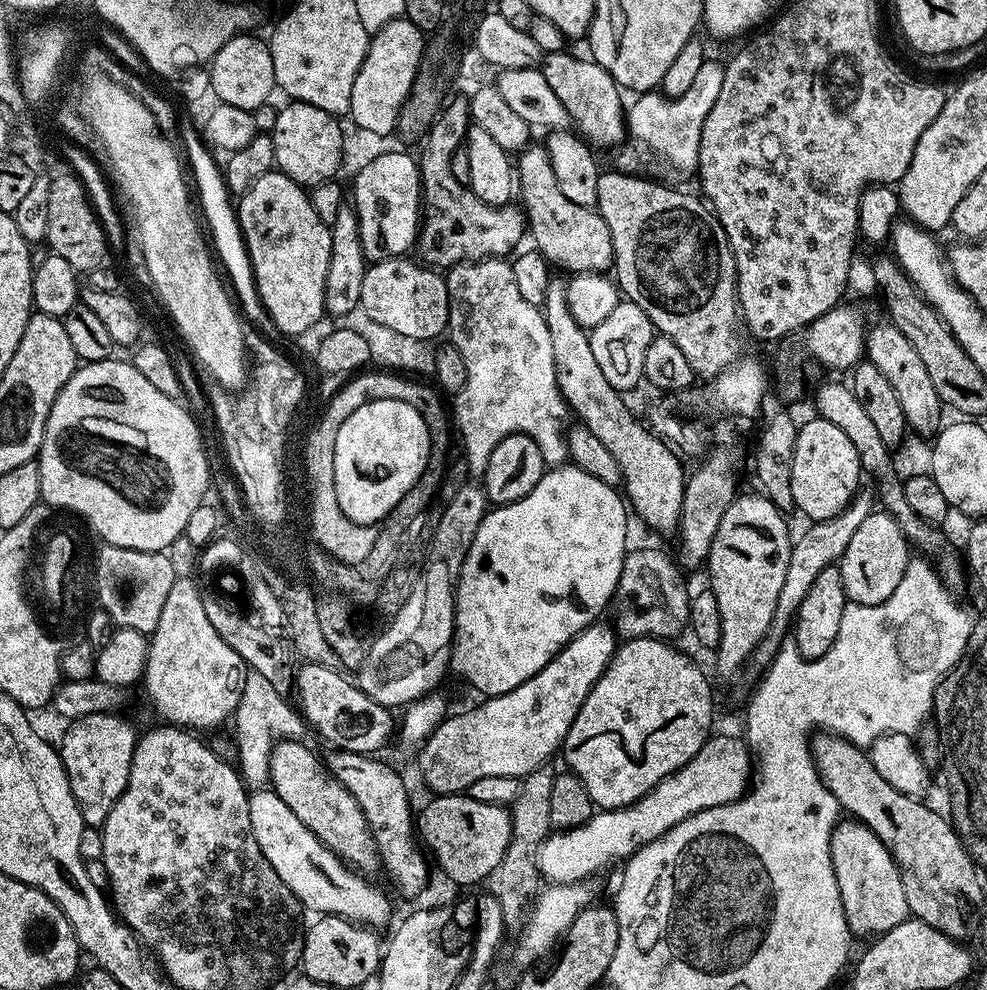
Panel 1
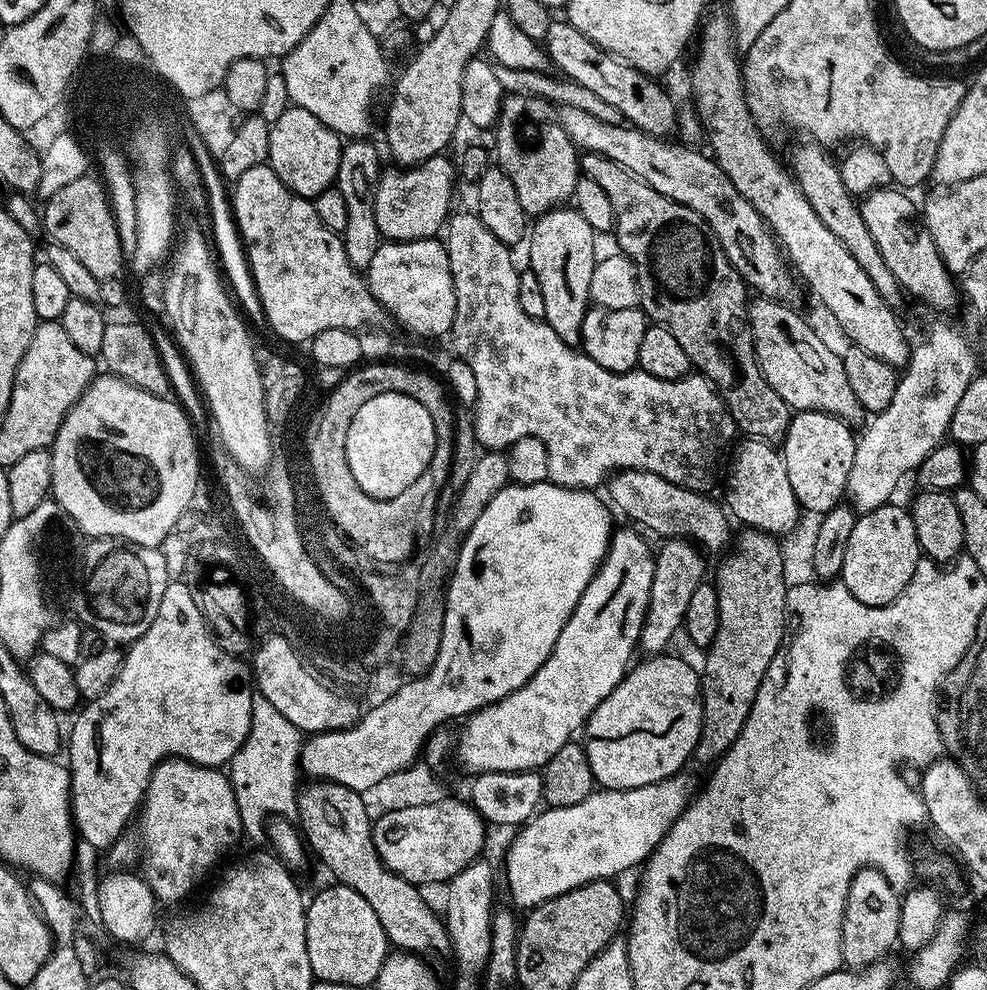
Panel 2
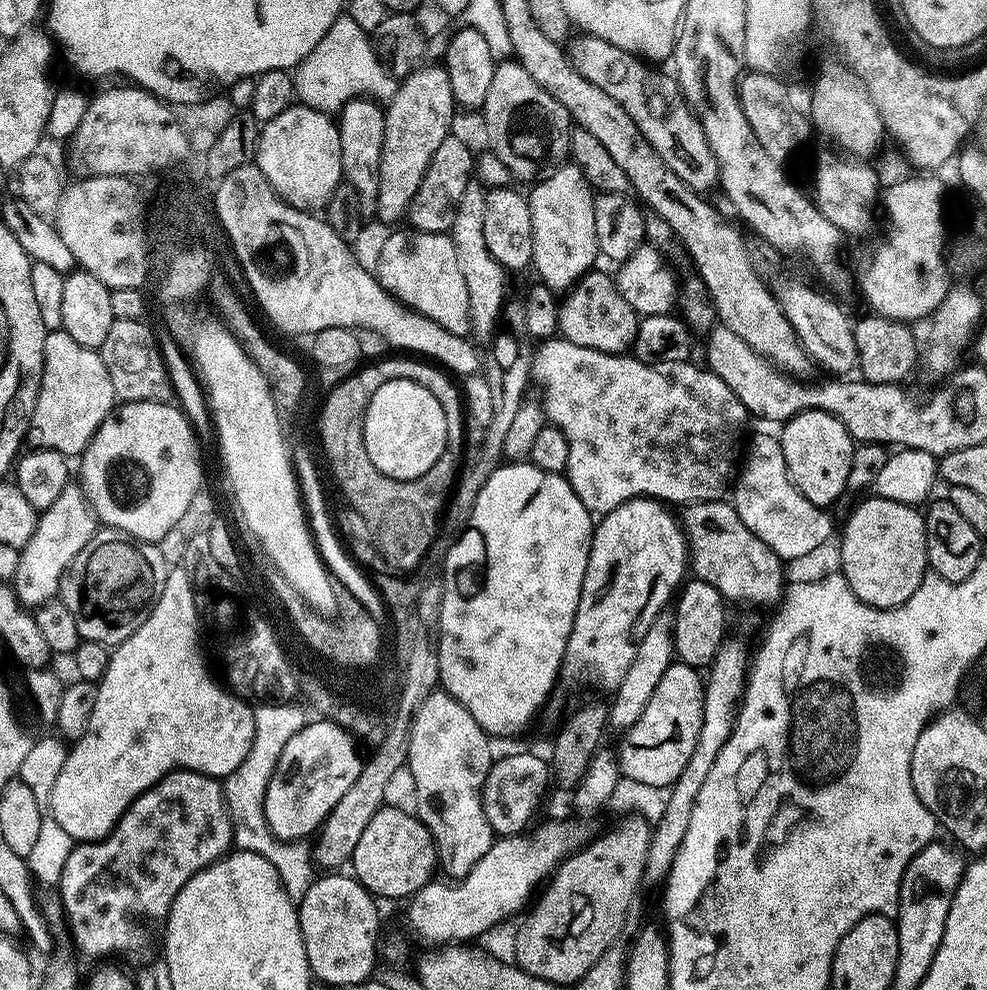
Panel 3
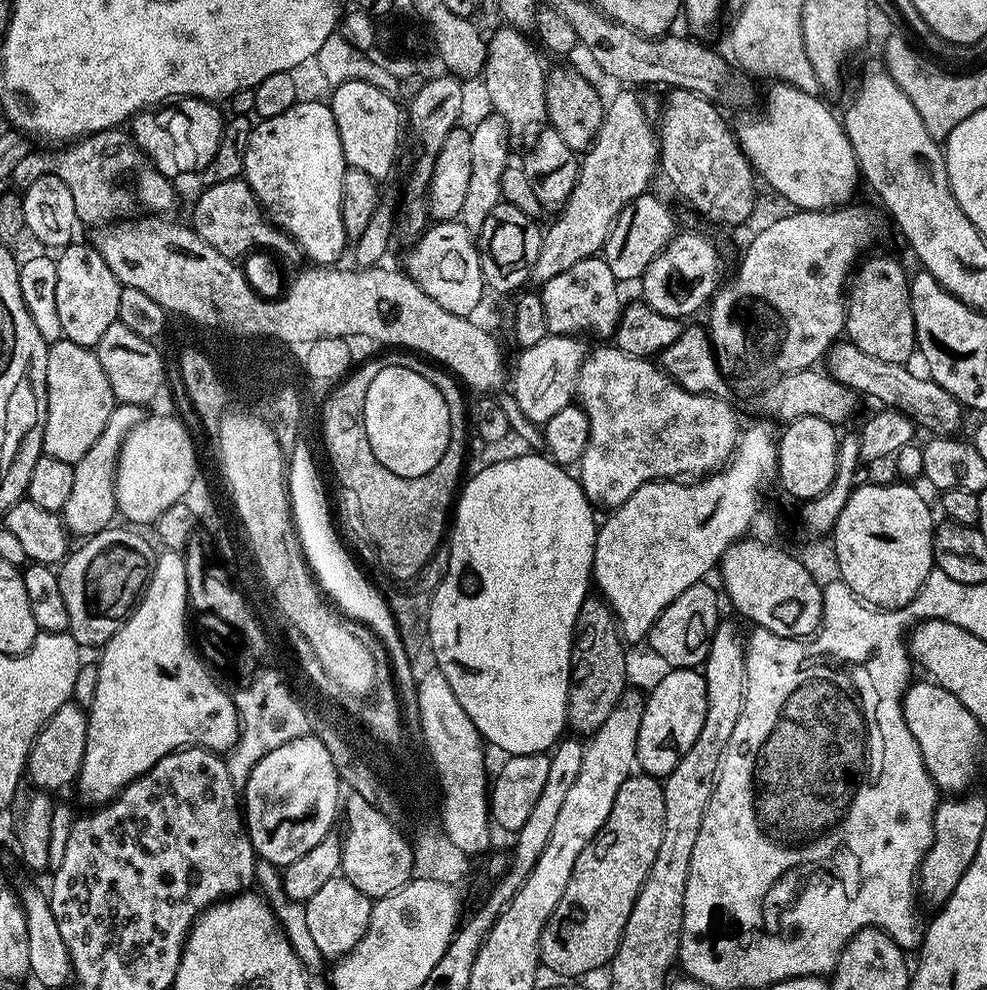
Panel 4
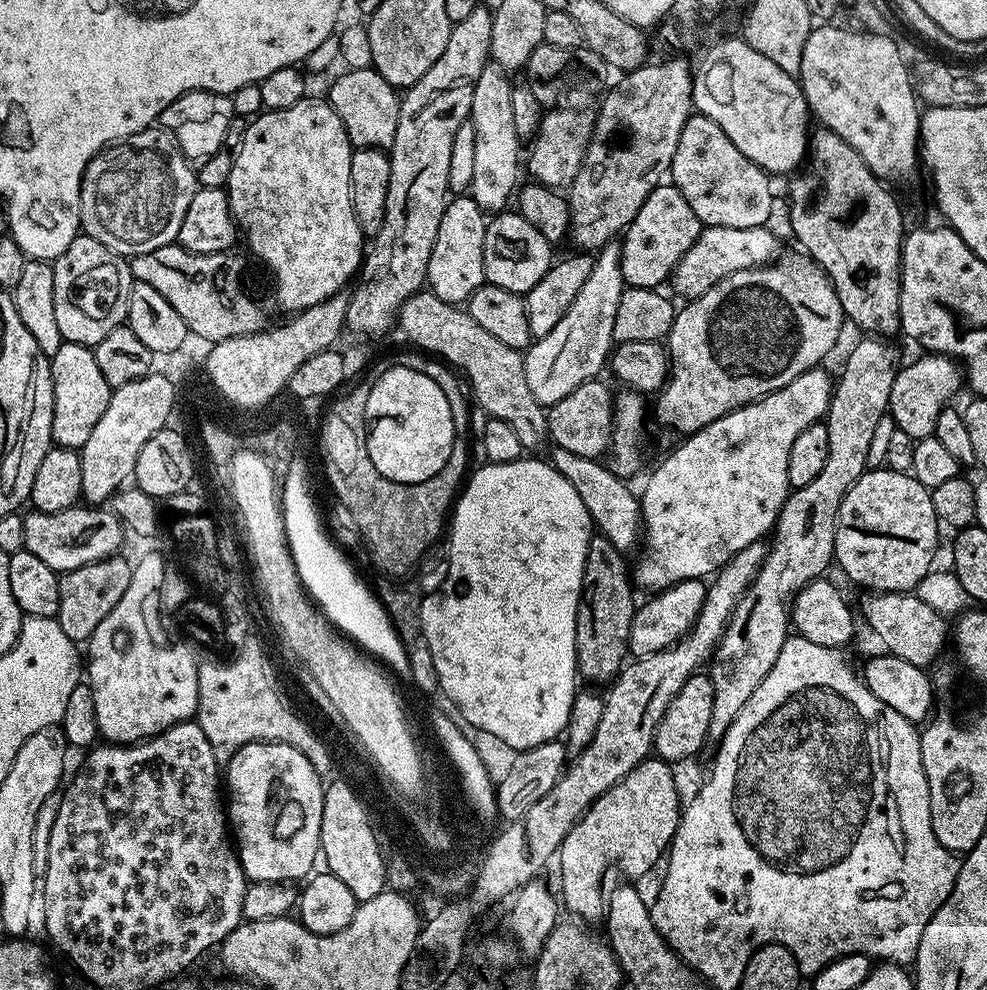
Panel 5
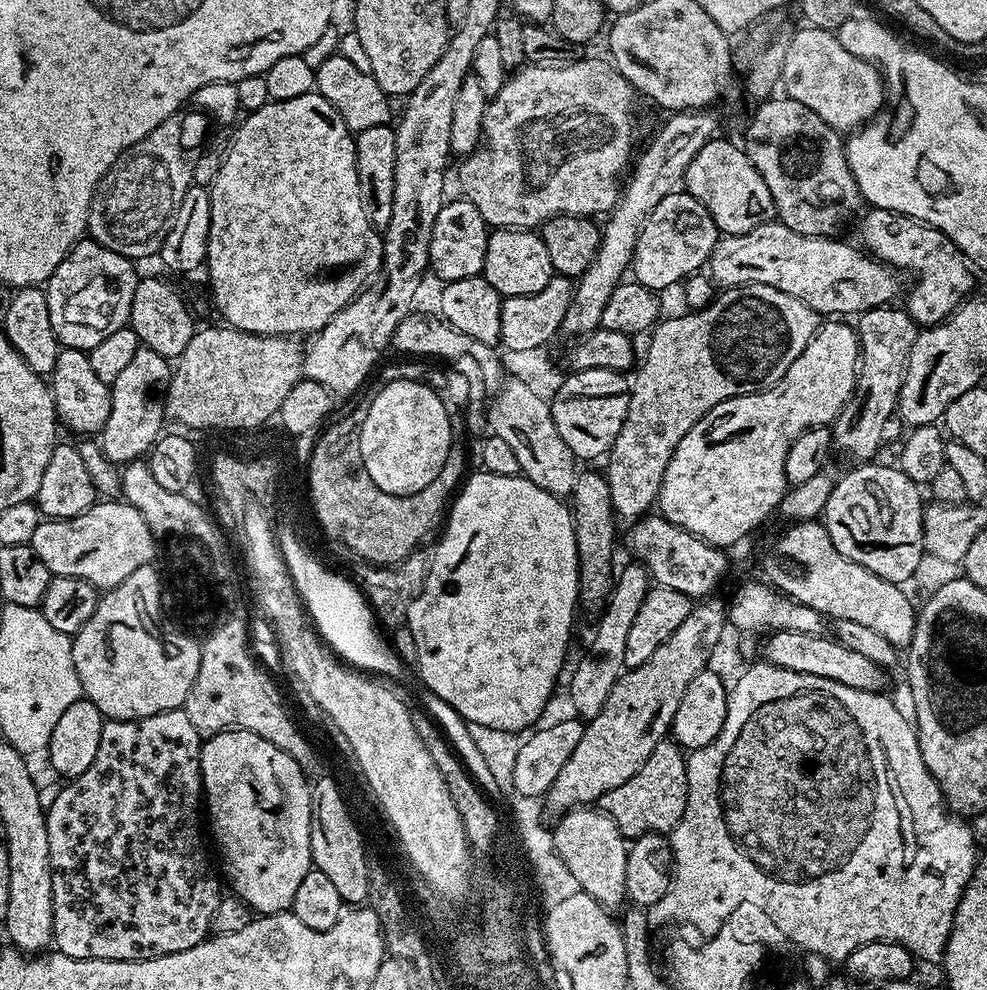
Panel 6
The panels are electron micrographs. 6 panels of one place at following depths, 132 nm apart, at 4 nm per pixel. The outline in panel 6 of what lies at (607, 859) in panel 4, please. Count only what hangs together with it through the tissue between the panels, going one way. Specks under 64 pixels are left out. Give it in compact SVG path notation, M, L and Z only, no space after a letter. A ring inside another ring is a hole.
M665 738L654 746L654 754L622 786L614 786L598 802L599 811L608 813L625 837L635 838L648 833L671 833L678 826L688 801L688 761L685 749L675 740Z

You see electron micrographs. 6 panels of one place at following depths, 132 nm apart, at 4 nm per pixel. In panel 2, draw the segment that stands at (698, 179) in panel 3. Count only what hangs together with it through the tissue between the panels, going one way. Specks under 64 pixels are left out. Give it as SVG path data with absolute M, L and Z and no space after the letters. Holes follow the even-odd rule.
M567 18L553 19L550 30L546 30L546 38L542 47L547 52L551 67L560 70L559 75L573 80L580 88L585 88L592 96L597 96L604 104L609 104L616 112L621 112L633 128L641 128L646 134L661 138L671 137L678 128L678 107L668 97L666 89L660 85L659 79L647 76L632 68L618 57L602 50L582 30L574 30Z

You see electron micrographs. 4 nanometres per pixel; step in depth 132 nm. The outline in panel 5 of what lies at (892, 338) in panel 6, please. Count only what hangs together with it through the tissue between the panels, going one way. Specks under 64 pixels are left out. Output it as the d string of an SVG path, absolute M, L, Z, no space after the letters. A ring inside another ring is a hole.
M860 338L856 345L848 352L844 360L844 369L840 372L840 380L835 381L832 389L832 401L828 403L826 423L830 434L830 450L826 453L826 462L814 482L801 488L793 488L788 493L788 500L782 506L780 517L776 520L776 527L770 533L768 557L762 562L758 574L752 579L752 584L744 591L744 597L736 604L732 617L728 619L726 630L720 639L710 661L710 675L714 686L714 710L710 710L709 741L718 742L730 730L734 718L742 711L742 706L750 702L750 694L762 686L762 678L778 662L778 654L782 650L784 641L790 635L790 608L792 599L801 588L805 588L811 580L819 580L827 573L834 563L836 547L836 519L838 510L842 506L842 498L858 482L858 478L866 470L866 454L873 440L874 429L877 428L878 418L888 410L890 402L890 386L894 386L894 378L898 371L896 352L891 348L889 341L884 338Z

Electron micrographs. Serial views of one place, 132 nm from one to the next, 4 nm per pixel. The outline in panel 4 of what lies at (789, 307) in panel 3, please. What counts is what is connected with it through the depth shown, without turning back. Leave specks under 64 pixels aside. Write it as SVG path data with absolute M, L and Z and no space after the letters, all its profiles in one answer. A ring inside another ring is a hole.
M851 342L843 343L837 343L826 356L827 371L834 379L861 397L873 396L874 399L881 400L881 405L904 412L923 431L925 428L926 431L932 432L928 434L933 437L955 437L959 433L956 431L959 430L966 412L956 401L954 394L942 390L942 386L935 384L931 378L925 378L923 375L920 377L918 373L911 372L911 367L894 362L882 362L882 358L870 358L870 354L862 354L862 350L855 348Z

